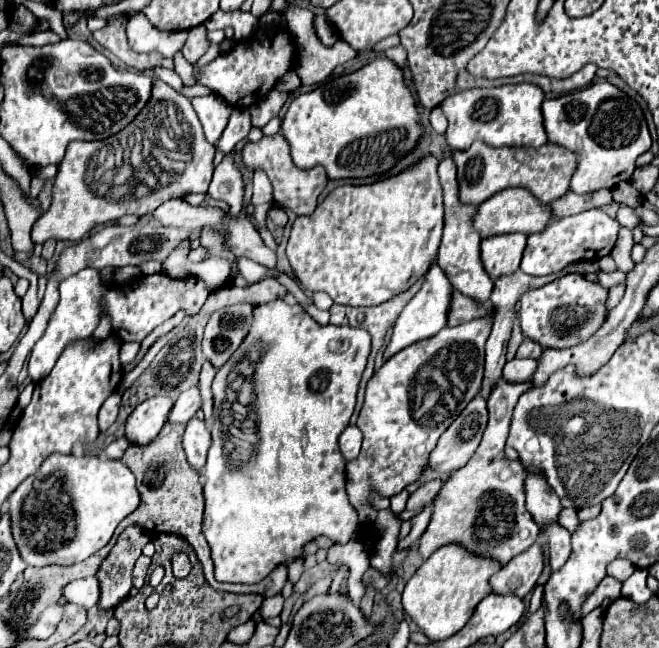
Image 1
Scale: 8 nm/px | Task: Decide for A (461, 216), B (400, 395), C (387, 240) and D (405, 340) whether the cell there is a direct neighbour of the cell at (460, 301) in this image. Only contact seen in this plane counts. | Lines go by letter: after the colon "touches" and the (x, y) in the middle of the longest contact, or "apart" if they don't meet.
A: touches (469, 297)
B: touches (468, 320)
C: apart
D: touches (448, 307)

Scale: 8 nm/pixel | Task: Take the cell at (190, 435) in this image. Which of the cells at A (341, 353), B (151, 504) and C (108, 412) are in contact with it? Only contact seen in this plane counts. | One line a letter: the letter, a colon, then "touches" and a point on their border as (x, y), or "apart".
A: touches (208, 450)
B: touches (185, 453)
C: apart

